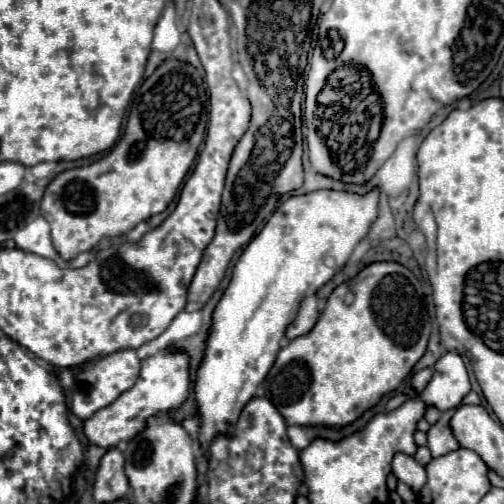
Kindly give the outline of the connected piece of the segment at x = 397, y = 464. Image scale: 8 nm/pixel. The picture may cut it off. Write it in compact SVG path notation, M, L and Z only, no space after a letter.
M397 452L393 462L391 462L391 472L397 476L397 480L405 482L415 494L425 486L427 482L427 472L421 464L415 462L413 456Z

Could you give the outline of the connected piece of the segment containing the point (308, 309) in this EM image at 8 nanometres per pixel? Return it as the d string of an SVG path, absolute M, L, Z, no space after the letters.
M307 296L307 298L301 302L295 320L287 326L285 336L287 336L289 340L293 340L293 338L297 338L297 336L307 334L307 332L315 326L315 320L317 320L317 318L319 318L317 298L315 298L315 296Z

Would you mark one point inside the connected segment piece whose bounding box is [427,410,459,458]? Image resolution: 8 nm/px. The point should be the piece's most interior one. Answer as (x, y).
(440, 440)

